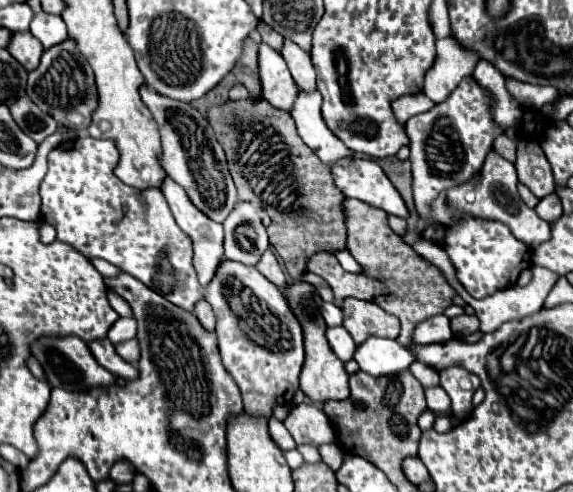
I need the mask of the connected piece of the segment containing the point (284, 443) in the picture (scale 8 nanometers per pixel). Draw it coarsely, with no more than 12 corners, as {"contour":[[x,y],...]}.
{"contour":[[270,417],[270,435],[282,451],[296,447],[282,421]]}

